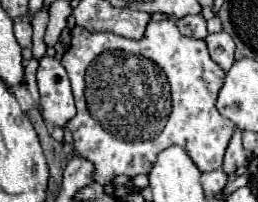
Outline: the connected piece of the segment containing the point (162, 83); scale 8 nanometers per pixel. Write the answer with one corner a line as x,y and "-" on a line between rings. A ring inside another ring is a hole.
174,18
162,22
150,20
142,40
128,40
110,32
96,34
82,26
74,26
70,36
72,42
62,56
62,66
72,82
78,112
66,128
74,136
74,152
94,162
94,178
98,184
112,182
116,174
126,174
130,178
136,174
148,174
158,152
174,144
182,146
202,172
222,168
224,150
236,126
220,116
214,106
224,82
224,70
210,58
204,40
182,36

